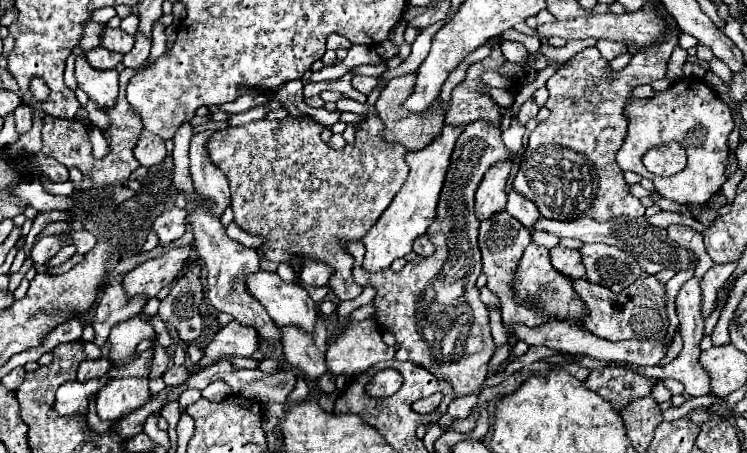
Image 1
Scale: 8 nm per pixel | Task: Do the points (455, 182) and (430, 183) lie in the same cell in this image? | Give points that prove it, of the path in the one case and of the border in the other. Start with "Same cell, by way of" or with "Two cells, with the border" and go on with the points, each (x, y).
Two cells, with the border (426, 233), (428, 226), (433, 224), (436, 217), (439, 195), (444, 185), (451, 155), (455, 148), (456, 140), (464, 131), (464, 127)

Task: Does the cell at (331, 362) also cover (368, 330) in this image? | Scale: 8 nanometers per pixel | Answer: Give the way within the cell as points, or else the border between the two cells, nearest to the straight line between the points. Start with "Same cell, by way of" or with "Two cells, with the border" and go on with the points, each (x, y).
Same cell, by way of (332, 363), (349, 356)

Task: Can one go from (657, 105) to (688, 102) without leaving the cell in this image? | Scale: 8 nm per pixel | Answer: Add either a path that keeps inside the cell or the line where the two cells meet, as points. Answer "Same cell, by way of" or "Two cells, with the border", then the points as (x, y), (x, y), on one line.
Same cell, by way of (671, 104)

